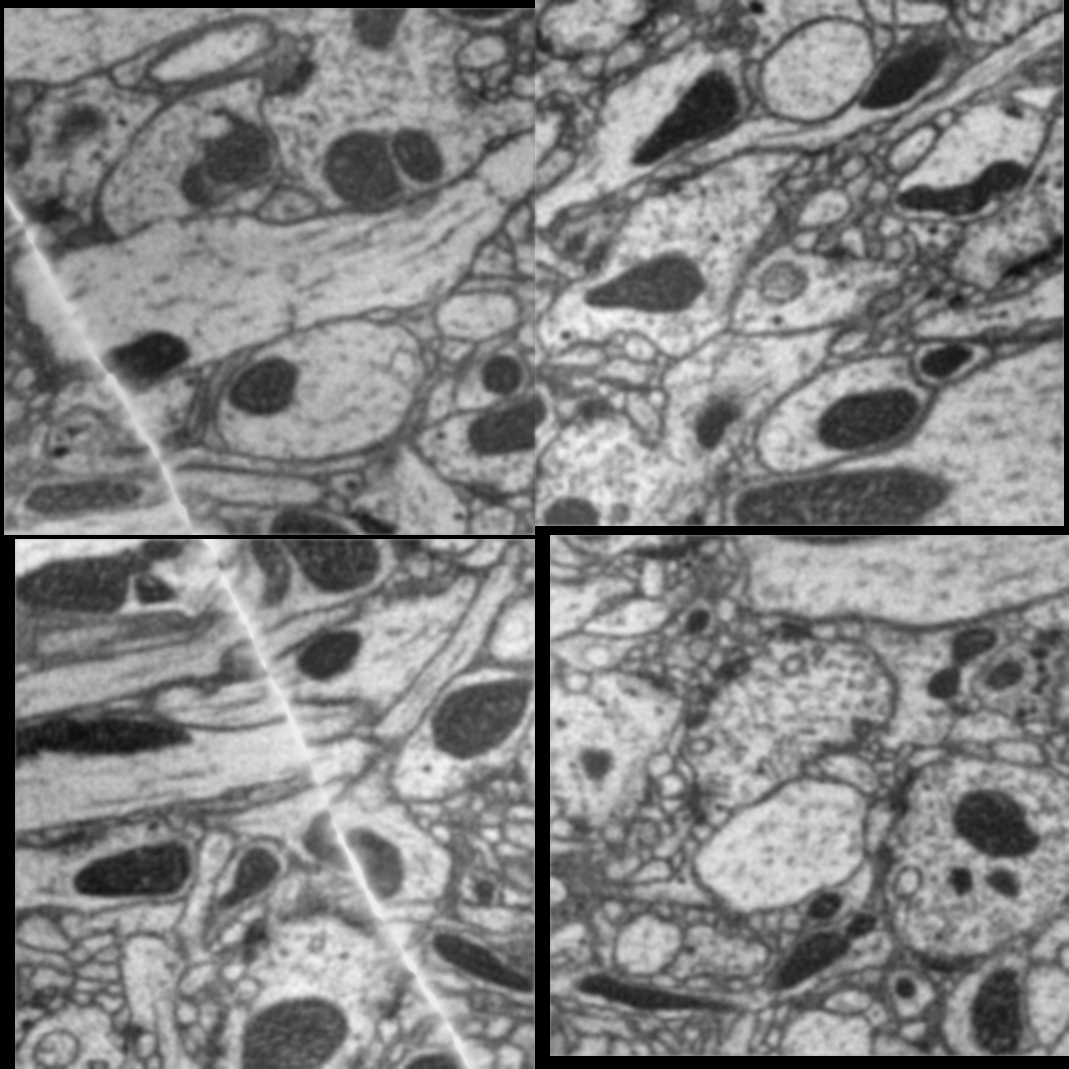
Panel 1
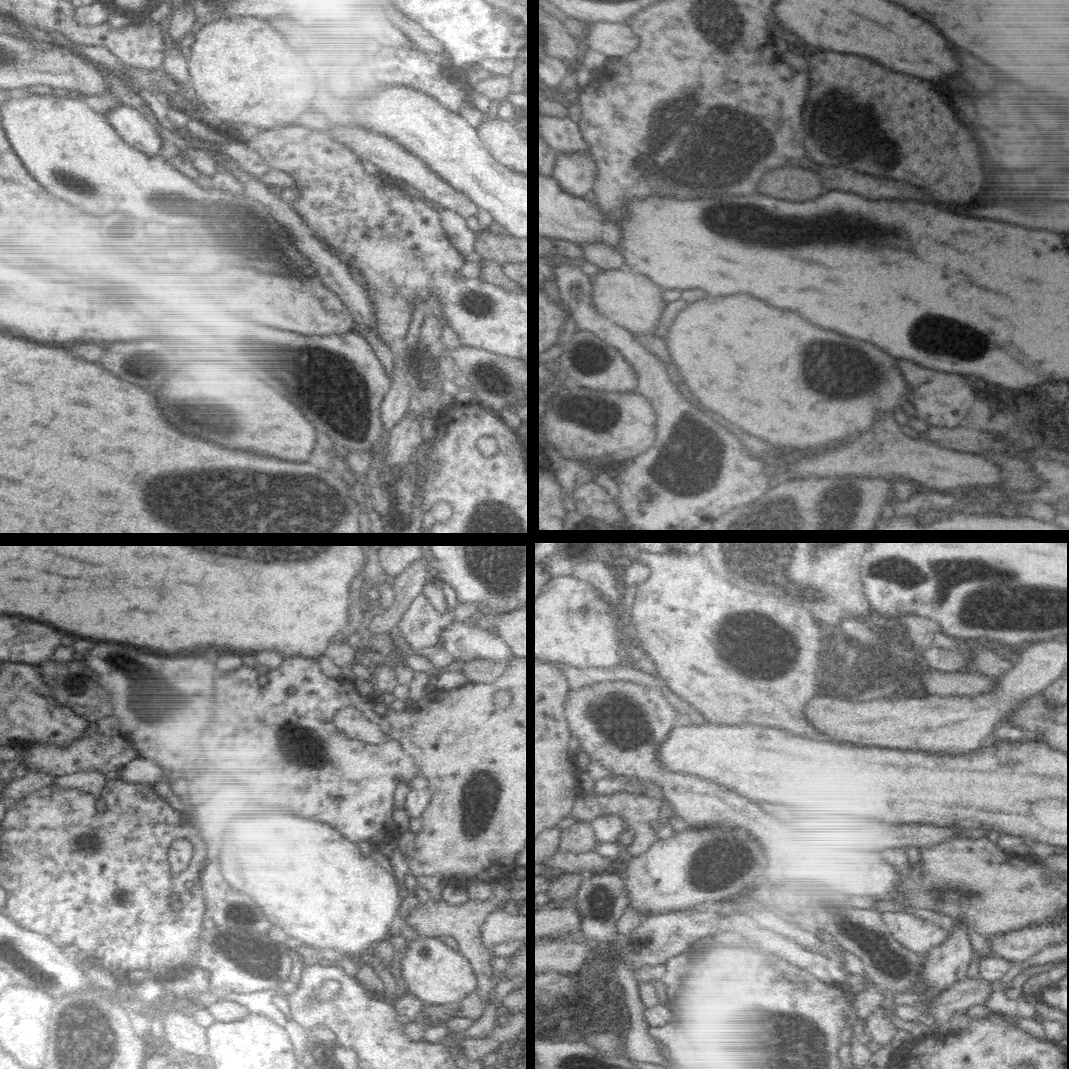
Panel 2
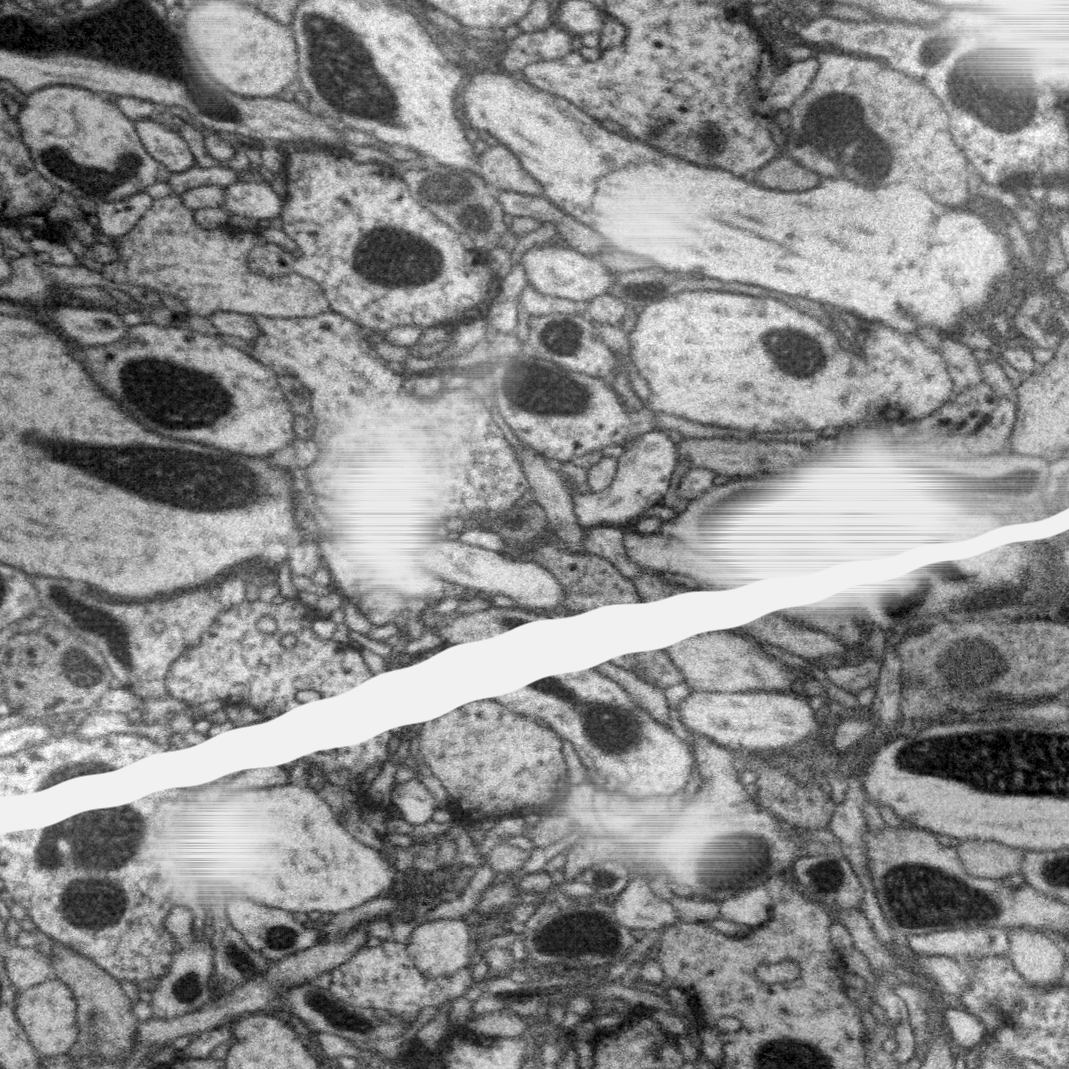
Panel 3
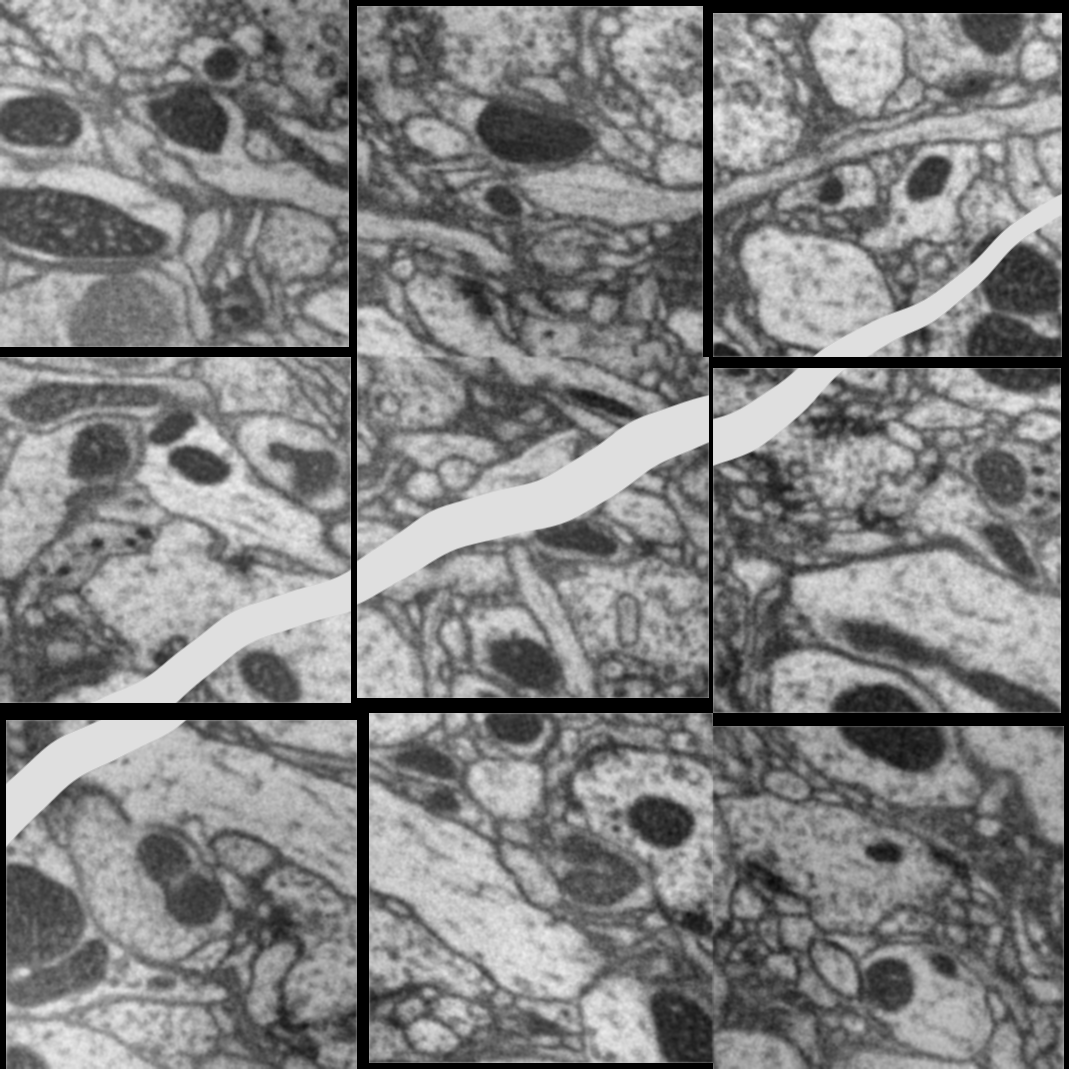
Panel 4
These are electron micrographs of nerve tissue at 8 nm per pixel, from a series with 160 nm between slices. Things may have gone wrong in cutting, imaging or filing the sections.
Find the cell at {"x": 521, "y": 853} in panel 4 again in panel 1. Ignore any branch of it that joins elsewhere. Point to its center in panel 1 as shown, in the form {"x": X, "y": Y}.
{"x": 557, "y": 162}

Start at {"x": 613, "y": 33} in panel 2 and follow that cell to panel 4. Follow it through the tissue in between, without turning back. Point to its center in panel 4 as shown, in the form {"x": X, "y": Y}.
{"x": 427, "y": 1035}

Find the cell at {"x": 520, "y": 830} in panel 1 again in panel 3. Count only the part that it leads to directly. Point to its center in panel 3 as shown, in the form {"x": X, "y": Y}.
{"x": 549, "y": 831}

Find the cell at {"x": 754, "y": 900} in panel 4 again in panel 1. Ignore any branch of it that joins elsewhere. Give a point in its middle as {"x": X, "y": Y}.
{"x": 830, "y": 205}

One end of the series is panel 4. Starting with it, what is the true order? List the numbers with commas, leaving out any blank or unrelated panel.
4, 3, 1, 2

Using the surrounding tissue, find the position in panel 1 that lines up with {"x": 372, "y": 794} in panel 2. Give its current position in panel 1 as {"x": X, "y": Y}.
{"x": 707, "y": 779}

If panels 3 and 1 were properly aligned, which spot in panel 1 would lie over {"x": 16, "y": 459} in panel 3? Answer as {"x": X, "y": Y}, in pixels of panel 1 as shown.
{"x": 1045, "y": 485}

